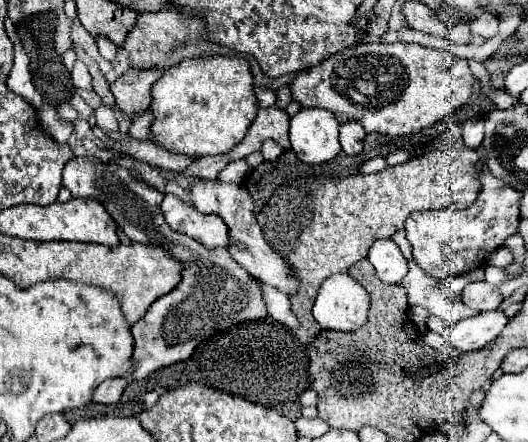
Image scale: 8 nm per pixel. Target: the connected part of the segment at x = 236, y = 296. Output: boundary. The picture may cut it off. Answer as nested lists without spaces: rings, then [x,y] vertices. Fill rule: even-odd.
[[[70,158],[70,162],[66,162],[64,170],[62,170],[62,186],[68,188],[72,192],[74,198],[96,198],[100,204],[104,204],[104,208],[110,212],[110,216],[122,226],[124,234],[134,240],[134,242],[144,242],[144,244],[156,244],[162,246],[166,250],[170,250],[170,254],[174,254],[176,260],[182,260],[186,264],[186,270],[182,274],[182,282],[166,296],[158,298],[146,312],[144,318],[140,318],[134,326],[132,326],[132,334],[134,334],[134,374],[132,380],[144,380],[146,376],[150,376],[154,370],[164,368],[164,366],[172,366],[180,360],[188,360],[194,352],[194,348],[214,336],[220,330],[226,330],[234,324],[240,322],[248,322],[248,320],[262,320],[268,316],[268,308],[264,302],[264,294],[262,294],[262,284],[260,280],[252,278],[244,266],[240,266],[226,248],[206,248],[200,242],[170,230],[170,226],[166,224],[162,212],[160,212],[160,204],[164,194],[158,192],[154,186],[146,184],[146,182],[138,182],[130,176],[130,170],[120,168],[118,164],[102,164],[102,162],[90,162],[84,158]]]

